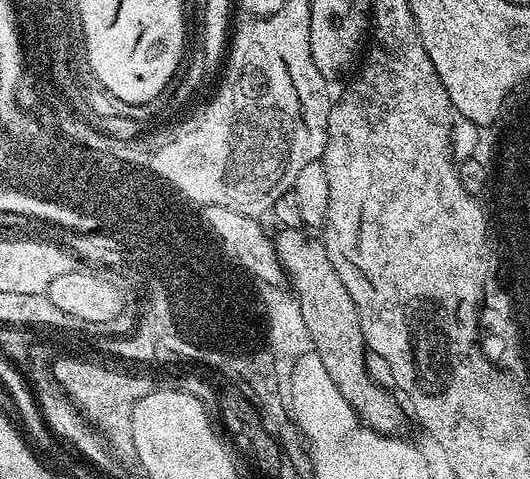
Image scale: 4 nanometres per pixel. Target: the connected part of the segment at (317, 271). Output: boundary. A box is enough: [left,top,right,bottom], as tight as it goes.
[273,228,404,435]

